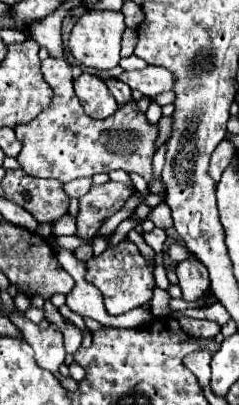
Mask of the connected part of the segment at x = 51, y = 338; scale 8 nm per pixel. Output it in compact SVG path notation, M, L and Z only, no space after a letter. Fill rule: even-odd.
M48 326L46 330L40 332L40 338L26 336L24 340L34 348L38 366L56 374L60 364L64 364L64 356L66 356L62 334L54 326Z

